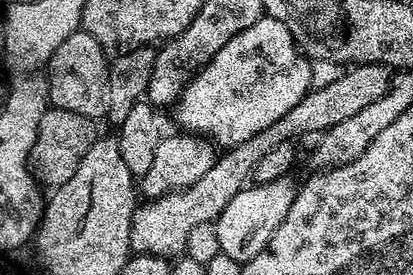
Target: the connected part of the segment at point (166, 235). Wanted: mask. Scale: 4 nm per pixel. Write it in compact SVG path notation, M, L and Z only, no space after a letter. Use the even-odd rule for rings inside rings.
M357 64L347 71L350 72L339 74L332 83L313 88L289 113L270 125L269 129L264 129L250 137L250 140L225 150L222 153L224 155L213 162L210 173L206 173L206 177L193 187L161 194L161 199L156 199L145 207L144 204L139 206L133 220L134 239L139 250L144 253L159 253L165 257L176 254L179 256L187 248L189 237L195 228L215 222L230 201L251 182L258 163L274 149L274 145L297 140L302 135L316 135L327 131L348 120L367 105L380 100L391 86L391 72L383 64Z

